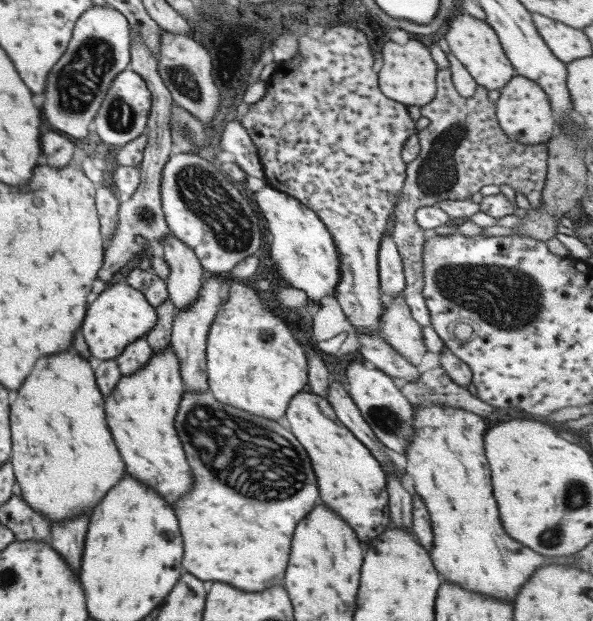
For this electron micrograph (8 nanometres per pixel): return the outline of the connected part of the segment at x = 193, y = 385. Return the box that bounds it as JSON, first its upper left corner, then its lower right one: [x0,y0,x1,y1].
[170,276,224,393]

